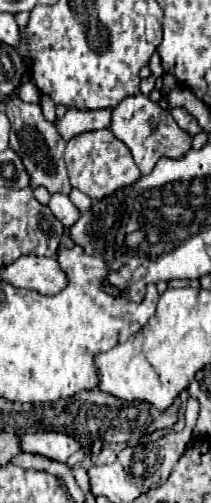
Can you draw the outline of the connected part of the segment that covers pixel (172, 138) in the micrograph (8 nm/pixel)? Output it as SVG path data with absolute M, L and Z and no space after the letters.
M142 93L126 97L122 103L118 103L112 109L110 129L130 149L130 153L132 153L132 157L134 157L134 161L136 161L142 175L150 173L162 157L170 157L170 159L184 157L190 151L190 145L192 145L192 137L176 125L170 111L162 109L158 103L150 101Z

